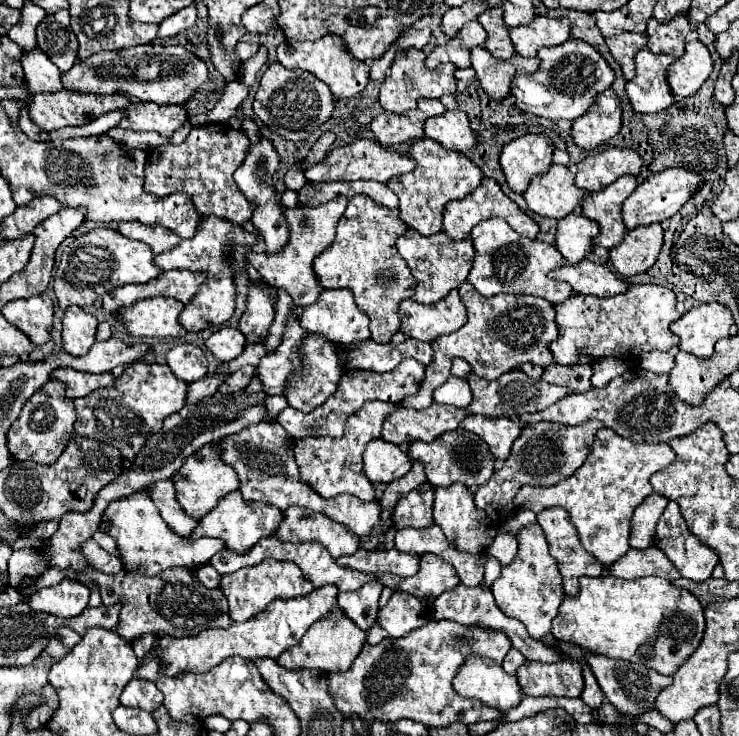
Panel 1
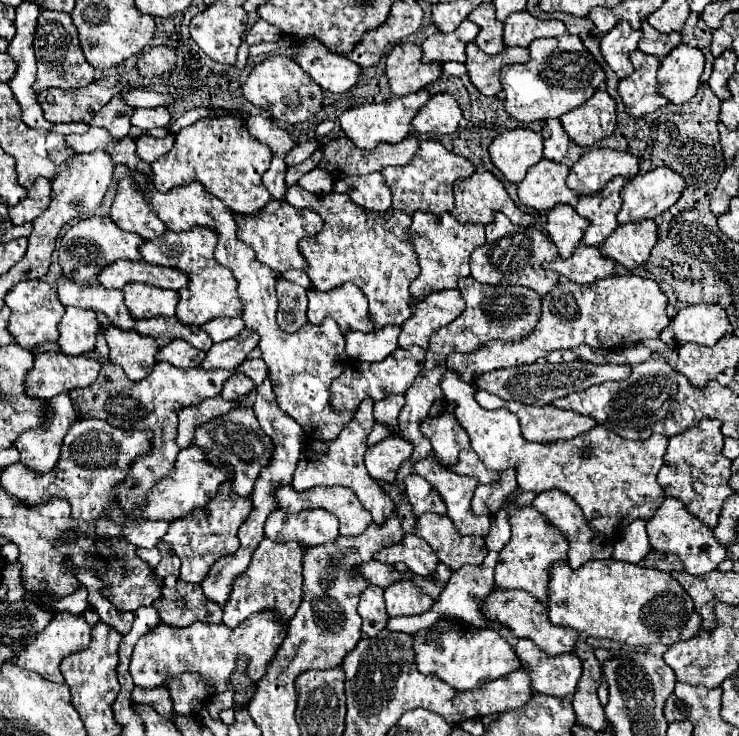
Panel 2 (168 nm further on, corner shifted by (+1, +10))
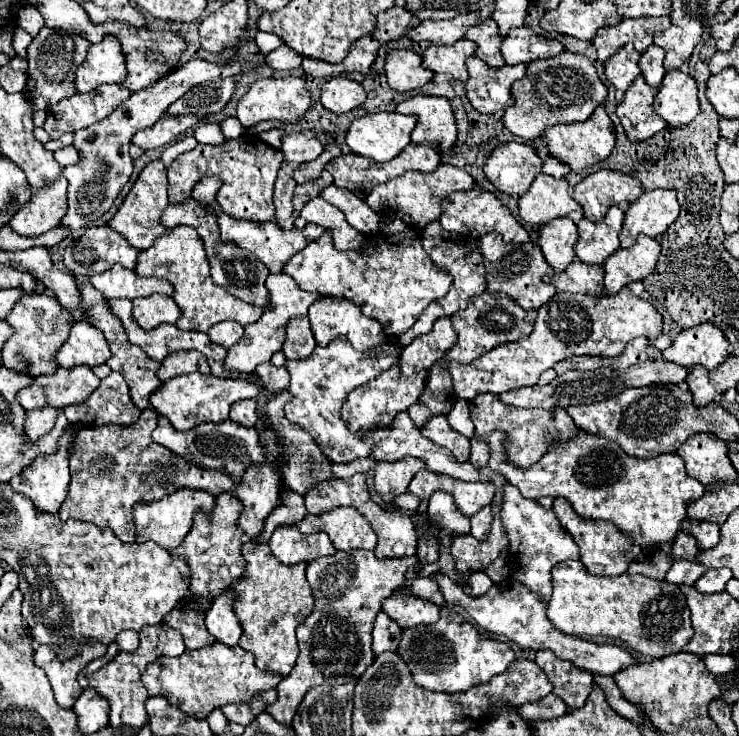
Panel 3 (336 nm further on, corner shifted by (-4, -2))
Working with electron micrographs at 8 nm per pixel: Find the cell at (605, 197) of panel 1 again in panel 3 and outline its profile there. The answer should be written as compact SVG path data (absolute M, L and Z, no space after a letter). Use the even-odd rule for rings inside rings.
M612 206L600 222L582 218L578 222L580 240L576 244L576 256L586 264L604 264L604 260L620 248L620 228L624 212L620 206Z

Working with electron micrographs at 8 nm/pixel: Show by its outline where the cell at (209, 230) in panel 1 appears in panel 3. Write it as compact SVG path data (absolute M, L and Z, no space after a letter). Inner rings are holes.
M178 226L164 236L160 236L148 250L142 250L138 256L138 264L134 270L138 276L158 276L166 278L174 286L174 300L182 310L182 318L176 322L182 330L200 330L208 332L208 328L222 320L236 320L242 326L256 322L262 316L262 308L236 300L230 292L216 286L210 278L210 264L204 252L204 244L194 228Z

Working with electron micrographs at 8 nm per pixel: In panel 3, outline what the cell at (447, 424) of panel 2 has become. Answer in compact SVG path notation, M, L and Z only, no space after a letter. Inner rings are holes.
M434 416L422 426L422 434L438 446L444 446L452 452L458 462L466 462L470 458L470 440L460 432L452 430L446 416Z

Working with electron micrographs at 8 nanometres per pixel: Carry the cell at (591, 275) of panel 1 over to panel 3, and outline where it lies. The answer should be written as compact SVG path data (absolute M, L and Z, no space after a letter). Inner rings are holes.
M574 260L564 272L550 278L550 284L556 286L558 292L578 292L590 296L602 296L602 266L590 266L580 260Z

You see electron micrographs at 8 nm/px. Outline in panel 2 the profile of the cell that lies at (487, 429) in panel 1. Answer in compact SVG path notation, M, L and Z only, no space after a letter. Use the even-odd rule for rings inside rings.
M445 372L441 388L445 398L455 402L453 414L469 434L473 450L487 468L513 468L521 492L531 490L539 494L553 488L567 492L581 506L581 510L587 514L587 522L591 522L597 532L613 536L635 518L651 520L655 510L663 504L665 494L657 484L657 472L663 466L663 456L667 452L665 436L649 436L647 440L633 442L615 436L615 432L607 430L603 424L597 424L589 432L571 440L557 440L551 444L525 442L517 416L505 408L481 408L473 398L473 386L463 384L455 372Z

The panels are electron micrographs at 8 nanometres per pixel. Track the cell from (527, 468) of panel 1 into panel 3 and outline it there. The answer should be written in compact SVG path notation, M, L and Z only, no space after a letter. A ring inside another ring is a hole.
M492 504L484 506L480 512L476 512L476 516L470 518L470 524L472 524L470 534L478 540L484 540L490 530L490 524L492 524Z

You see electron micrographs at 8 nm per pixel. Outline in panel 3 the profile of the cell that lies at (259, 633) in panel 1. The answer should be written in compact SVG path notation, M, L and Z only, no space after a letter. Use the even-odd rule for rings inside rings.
M220 642L208 644L200 650L186 650L178 658L160 656L160 660L148 664L142 676L148 696L164 696L172 702L172 706L196 718L206 718L216 706L248 702L256 694L276 688L280 680L282 676L278 672L264 672L256 668L252 652L244 652L238 646L228 648Z

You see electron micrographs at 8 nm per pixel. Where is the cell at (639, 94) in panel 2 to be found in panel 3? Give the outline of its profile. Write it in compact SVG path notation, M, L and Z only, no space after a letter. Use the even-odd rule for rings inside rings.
M640 74L626 90L624 100L616 108L616 114L626 130L626 136L632 142L646 140L666 126L664 120L652 108L656 92L658 88L652 88L650 84L646 84L644 76Z

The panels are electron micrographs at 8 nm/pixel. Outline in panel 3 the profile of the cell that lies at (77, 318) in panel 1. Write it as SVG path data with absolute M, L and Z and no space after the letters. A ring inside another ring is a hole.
M74 322L68 340L56 354L56 362L62 368L74 368L80 364L98 366L104 364L112 356L104 334L88 324L88 322Z

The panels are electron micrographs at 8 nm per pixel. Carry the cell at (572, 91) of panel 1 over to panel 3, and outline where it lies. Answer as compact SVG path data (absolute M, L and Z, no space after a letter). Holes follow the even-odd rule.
M560 52L552 58L534 60L532 64L528 64L526 78L522 78L520 82L522 88L514 92L514 104L506 108L502 122L512 134L524 140L540 138L544 130L554 124L572 124L590 118L594 108L602 104L608 94L592 62L584 54L574 52Z

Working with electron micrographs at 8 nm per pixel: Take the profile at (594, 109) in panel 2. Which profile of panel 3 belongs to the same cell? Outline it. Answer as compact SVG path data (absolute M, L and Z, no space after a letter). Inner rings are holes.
M600 104L592 116L584 122L574 122L574 124L558 124L558 126L550 126L544 132L544 140L548 142L548 150L552 156L556 156L558 160L566 162L574 172L580 172L604 158L610 156L610 152L614 150L616 144L616 136L614 136L614 128L612 128L612 120L608 118L604 106Z

